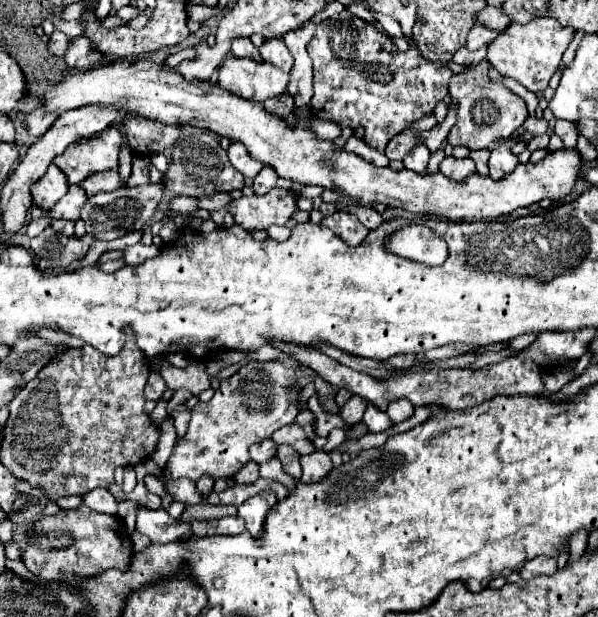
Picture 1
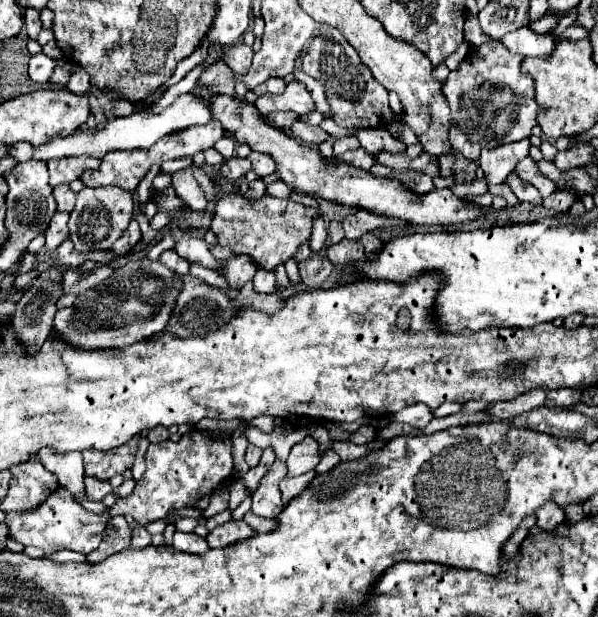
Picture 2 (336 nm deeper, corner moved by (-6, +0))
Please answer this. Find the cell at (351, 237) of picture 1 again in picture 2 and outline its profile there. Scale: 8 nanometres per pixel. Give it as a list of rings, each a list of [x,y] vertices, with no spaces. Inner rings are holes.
[[[343,239],[341,243],[331,245],[327,249],[327,257],[335,267],[347,267],[347,265],[351,265],[351,261],[363,261],[365,253],[363,253],[363,245],[359,241]]]

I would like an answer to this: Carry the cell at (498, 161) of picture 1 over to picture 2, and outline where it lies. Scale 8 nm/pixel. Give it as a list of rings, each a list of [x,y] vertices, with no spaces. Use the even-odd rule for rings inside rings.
[[[529,139],[517,141],[517,143],[507,143],[507,145],[499,145],[495,149],[483,149],[481,157],[479,157],[479,167],[485,173],[485,179],[491,185],[503,183],[507,179],[507,175],[513,171],[513,167],[527,157],[529,153]]]

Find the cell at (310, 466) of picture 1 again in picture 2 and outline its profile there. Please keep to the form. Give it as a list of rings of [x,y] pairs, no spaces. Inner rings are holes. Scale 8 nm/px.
[[[307,435],[299,445],[291,447],[291,453],[287,457],[287,467],[289,475],[301,475],[317,467],[319,463],[319,451],[317,451],[317,441]]]

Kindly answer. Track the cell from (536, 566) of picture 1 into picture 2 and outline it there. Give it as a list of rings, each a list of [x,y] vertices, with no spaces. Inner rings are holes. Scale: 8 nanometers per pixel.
[[[551,501],[537,509],[537,527],[541,527],[543,531],[553,531],[563,521],[565,521],[563,509],[559,509],[559,505],[551,505]]]

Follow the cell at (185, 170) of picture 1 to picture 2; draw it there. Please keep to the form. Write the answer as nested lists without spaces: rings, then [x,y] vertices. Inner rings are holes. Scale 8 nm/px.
[[[231,157],[231,159],[227,159],[227,161],[223,163],[221,175],[227,177],[227,179],[231,179],[231,181],[235,181],[235,179],[243,177],[249,169],[251,169],[251,161],[241,159],[241,157]]]

